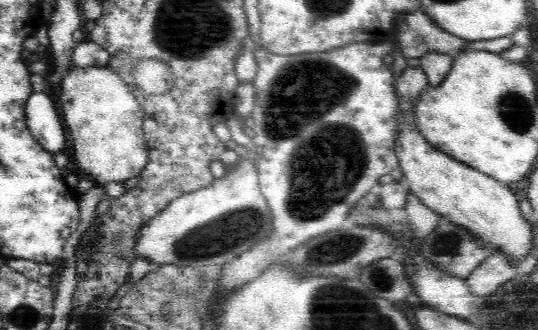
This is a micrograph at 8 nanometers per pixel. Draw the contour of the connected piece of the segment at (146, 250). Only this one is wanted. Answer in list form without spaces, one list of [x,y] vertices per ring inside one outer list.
[[[240,158],[222,179],[214,179],[206,187],[172,199],[168,207],[164,207],[157,217],[138,231],[140,235],[134,245],[136,259],[146,258],[154,266],[168,264],[178,265],[180,268],[192,267],[197,273],[208,278],[218,275],[220,266],[252,249],[256,243],[264,241],[272,233],[273,216],[266,198],[260,191],[258,173],[257,164],[251,158]]]

